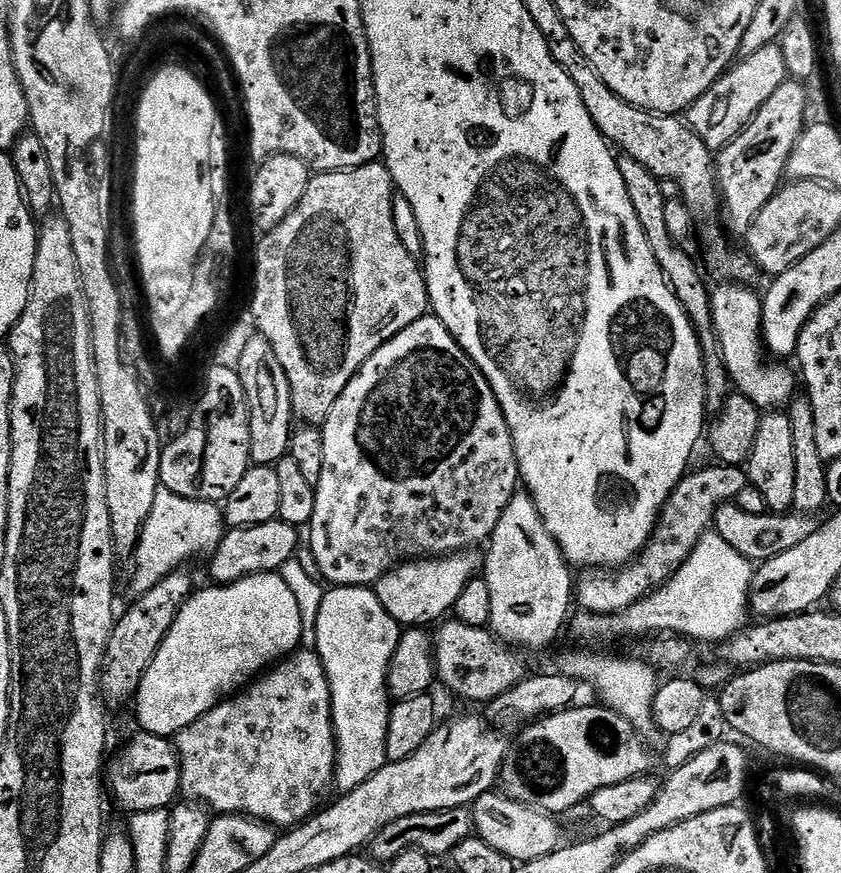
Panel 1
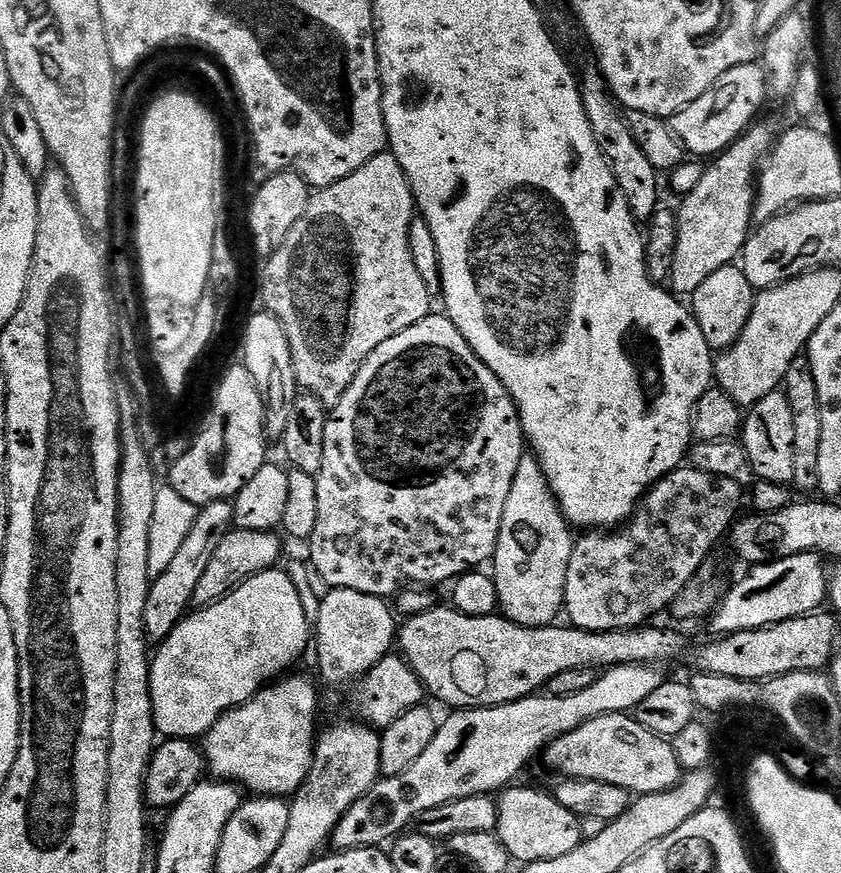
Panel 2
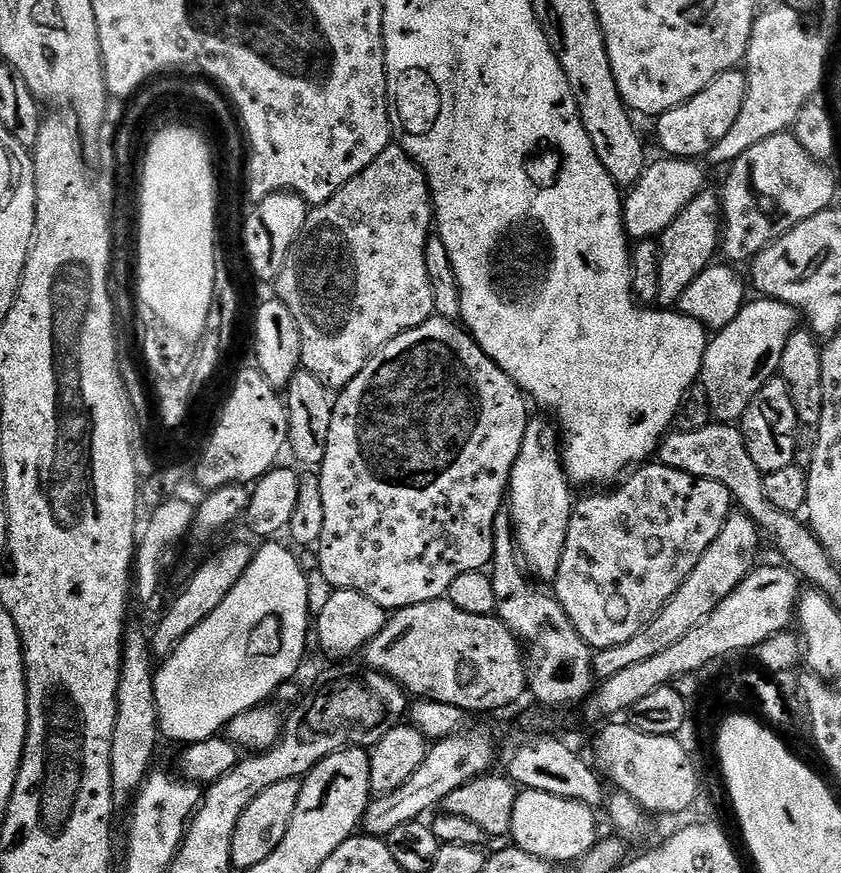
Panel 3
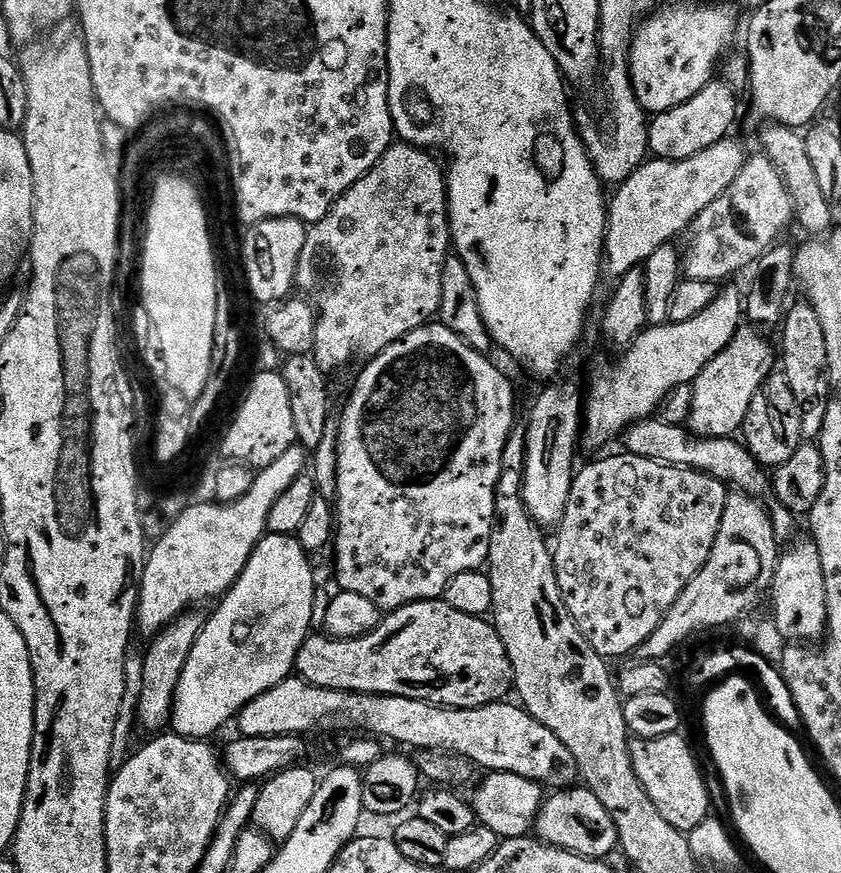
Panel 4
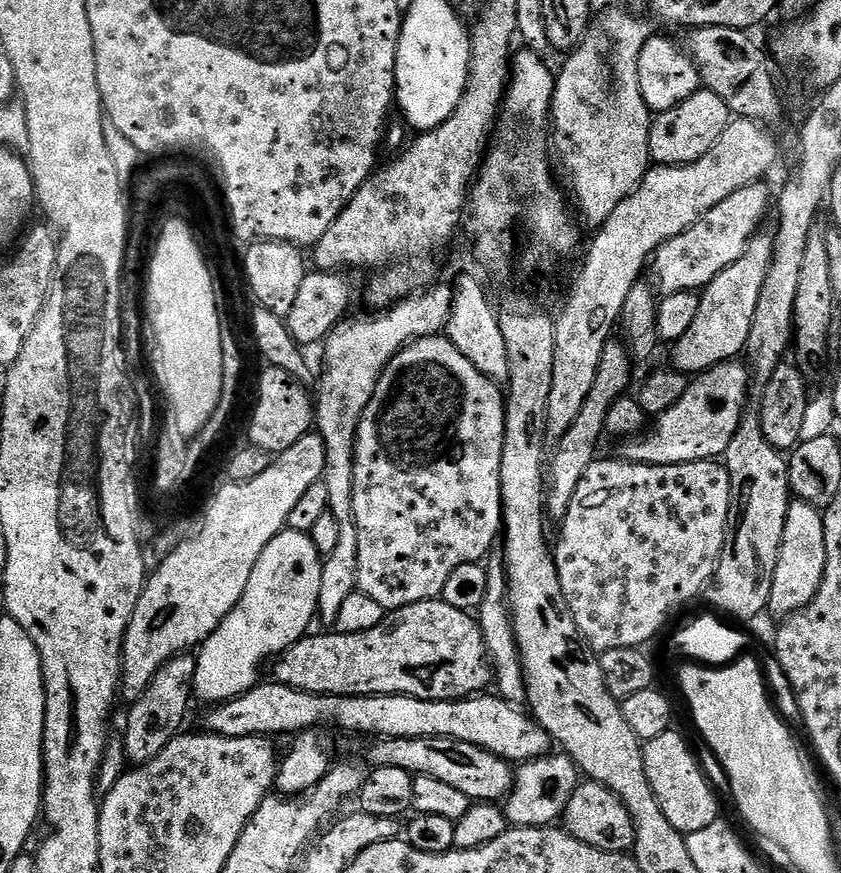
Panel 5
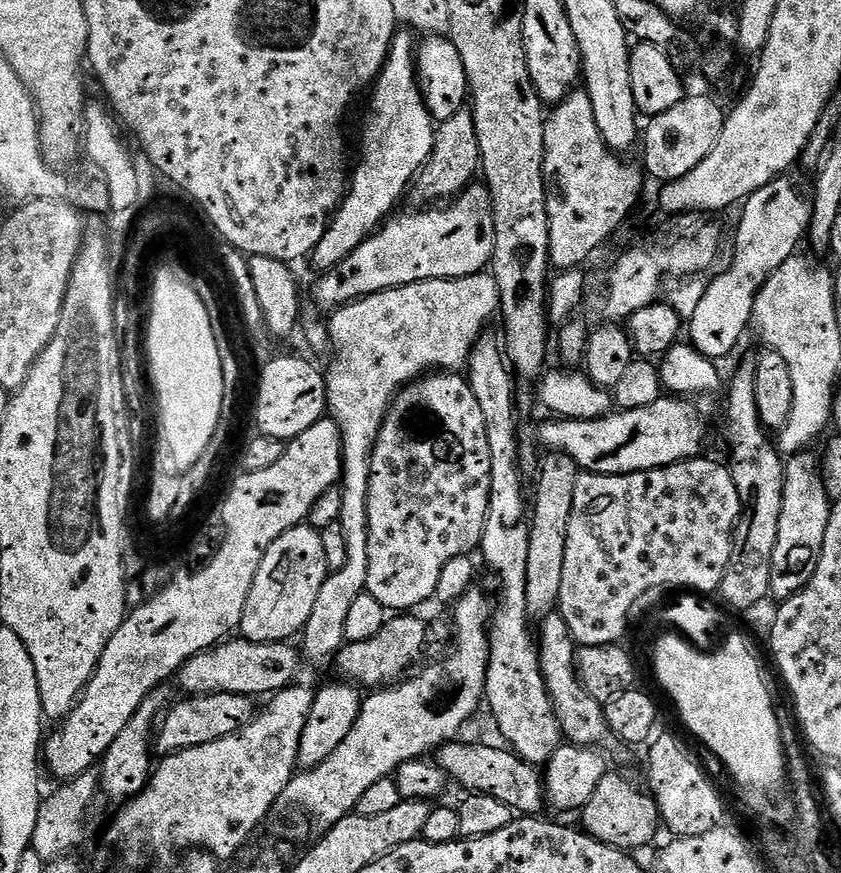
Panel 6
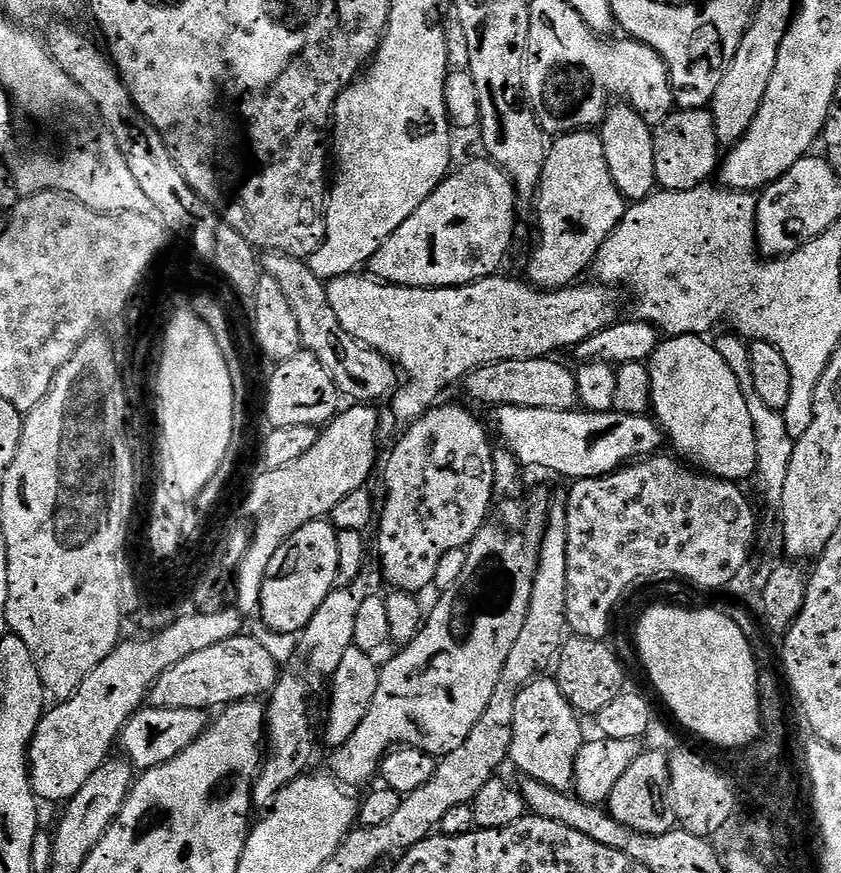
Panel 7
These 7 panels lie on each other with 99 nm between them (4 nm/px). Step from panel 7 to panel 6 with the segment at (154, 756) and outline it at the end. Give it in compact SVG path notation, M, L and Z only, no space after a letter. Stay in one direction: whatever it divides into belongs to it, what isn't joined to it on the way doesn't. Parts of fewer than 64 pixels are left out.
M219 692L214 696L184 698L181 704L175 704L173 703L159 717L154 728L152 748L155 755L160 758L182 750L190 750L194 746L206 746L227 736L235 736L252 723L258 712L257 701L253 697L225 692Z

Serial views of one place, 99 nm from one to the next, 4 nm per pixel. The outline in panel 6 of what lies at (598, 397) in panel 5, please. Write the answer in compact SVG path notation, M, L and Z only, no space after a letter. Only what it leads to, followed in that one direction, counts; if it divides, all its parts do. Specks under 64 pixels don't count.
M548 454L538 468L540 481L534 492L534 511L530 516L530 554L526 562L526 602L529 613L557 611L562 590L562 570L566 562L566 530L570 530L570 510L574 510L574 486L578 469L569 456Z

